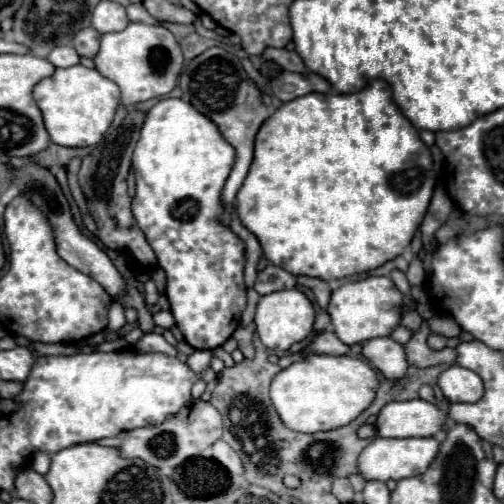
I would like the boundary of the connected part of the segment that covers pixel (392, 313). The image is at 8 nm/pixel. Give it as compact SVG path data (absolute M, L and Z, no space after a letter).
M370 276L360 282L346 282L332 292L328 314L338 338L352 346L378 336L390 336L402 318L402 292L386 276Z

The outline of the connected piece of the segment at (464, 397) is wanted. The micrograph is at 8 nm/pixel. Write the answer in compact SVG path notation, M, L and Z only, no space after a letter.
M458 364L446 368L438 376L438 386L450 402L478 402L484 396L482 378Z

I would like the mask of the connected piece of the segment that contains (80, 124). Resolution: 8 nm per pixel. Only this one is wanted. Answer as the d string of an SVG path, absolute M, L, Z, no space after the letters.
M76 64L70 68L58 68L54 76L40 80L34 86L34 98L42 110L50 140L58 146L84 148L94 146L104 138L120 104L120 88L98 70Z

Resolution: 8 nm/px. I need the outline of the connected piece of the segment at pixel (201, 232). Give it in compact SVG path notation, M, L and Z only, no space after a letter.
M164 98L148 110L132 156L136 178L132 214L138 228L146 234L158 266L166 272L166 298L176 326L184 334L184 340L196 350L220 348L240 326L246 308L244 242L222 222L222 188L232 166L234 148L220 134L218 126L210 118L202 116L202 112L198 112L190 102L184 102L182 98Z

